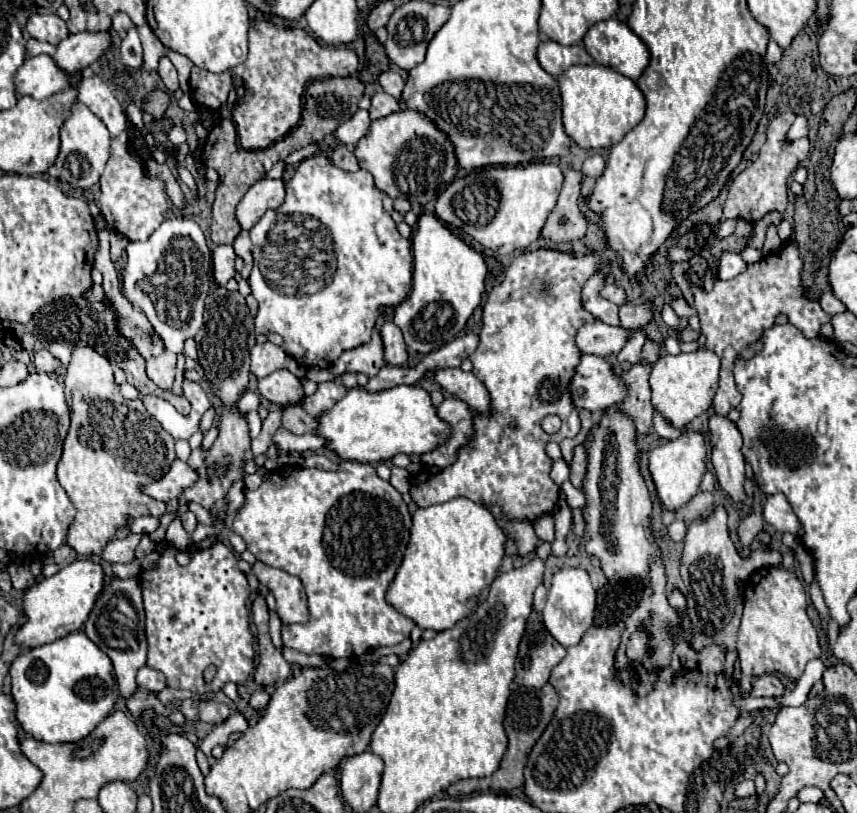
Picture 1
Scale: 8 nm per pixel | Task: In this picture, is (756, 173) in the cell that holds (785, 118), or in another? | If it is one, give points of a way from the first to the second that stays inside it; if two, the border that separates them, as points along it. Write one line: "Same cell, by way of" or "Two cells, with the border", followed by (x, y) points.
Same cell, by way of (772, 146)

